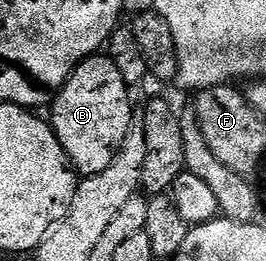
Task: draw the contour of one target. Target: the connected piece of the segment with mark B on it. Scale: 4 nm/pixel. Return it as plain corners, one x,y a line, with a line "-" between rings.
96,54
81,61
71,72
62,88
50,101
49,123
57,142
65,150
72,169
80,177
101,174
119,153
125,134
133,126
129,85
121,78
117,66
106,54

